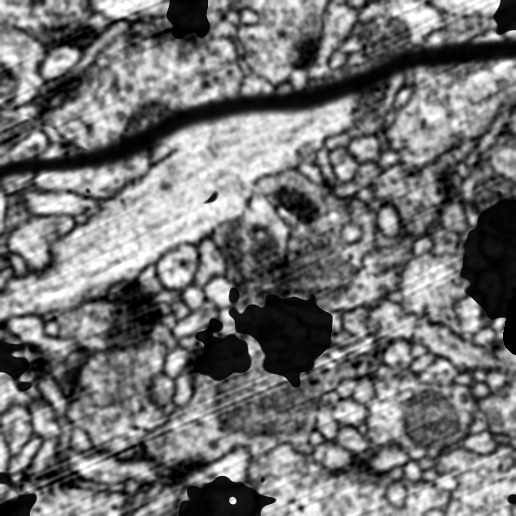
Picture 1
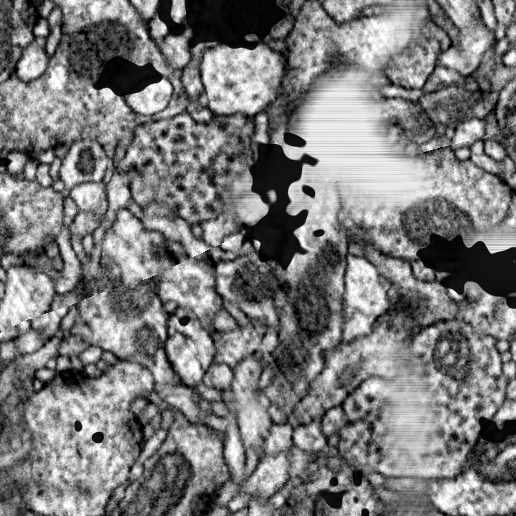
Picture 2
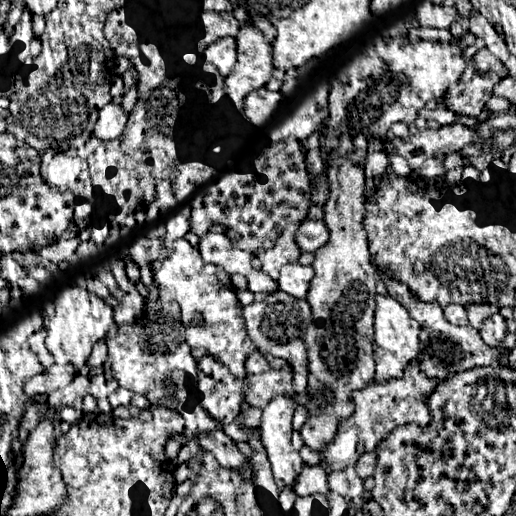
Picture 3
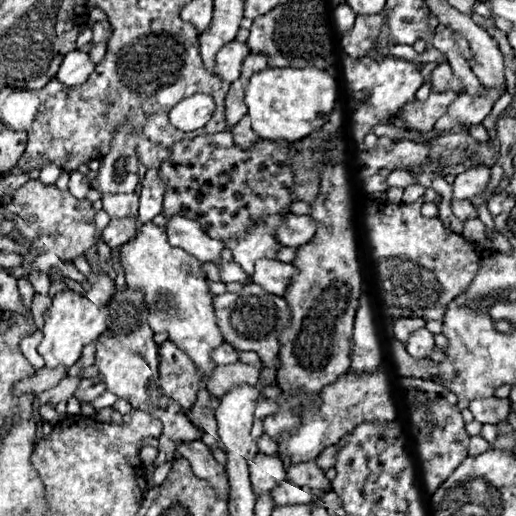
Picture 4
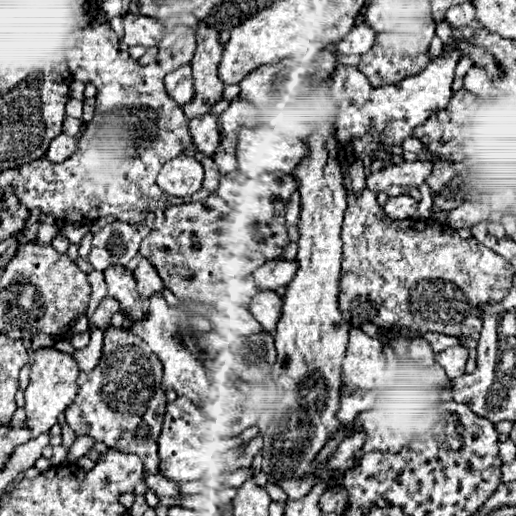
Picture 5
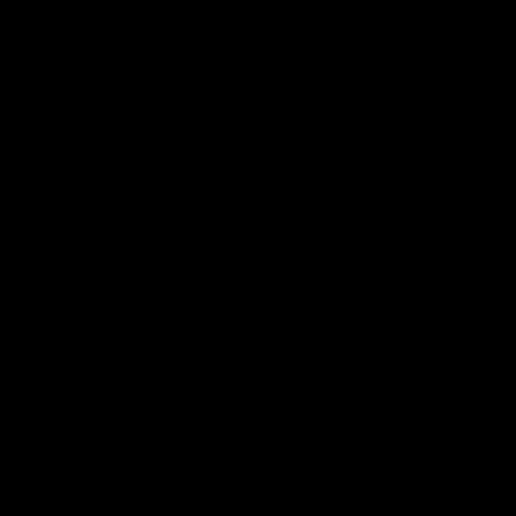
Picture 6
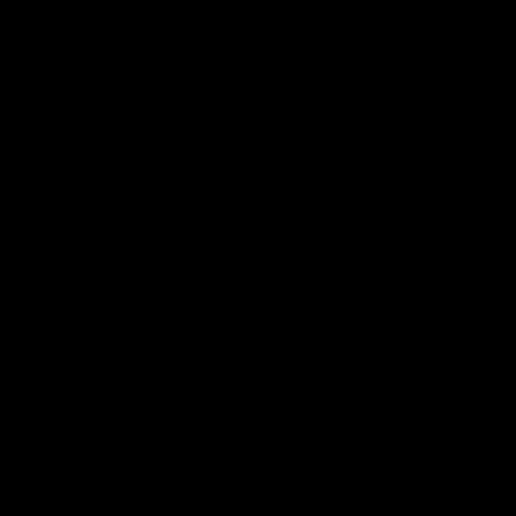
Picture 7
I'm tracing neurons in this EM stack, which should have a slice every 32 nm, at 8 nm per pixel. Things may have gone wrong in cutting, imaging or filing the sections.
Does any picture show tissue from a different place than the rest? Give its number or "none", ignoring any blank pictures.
1

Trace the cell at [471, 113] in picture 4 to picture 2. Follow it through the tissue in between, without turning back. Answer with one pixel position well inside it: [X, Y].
[466, 58]

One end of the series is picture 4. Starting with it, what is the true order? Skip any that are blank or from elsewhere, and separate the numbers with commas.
4, 3, 2, 5

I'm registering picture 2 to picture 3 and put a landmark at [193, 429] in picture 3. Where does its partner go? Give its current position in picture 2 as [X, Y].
[162, 385]

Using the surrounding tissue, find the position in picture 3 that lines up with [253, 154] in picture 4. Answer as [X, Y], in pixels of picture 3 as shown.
[270, 160]

